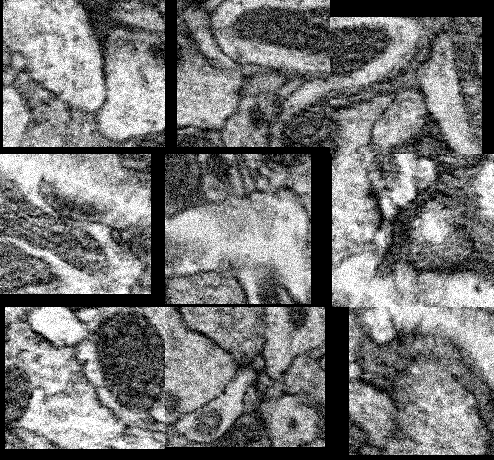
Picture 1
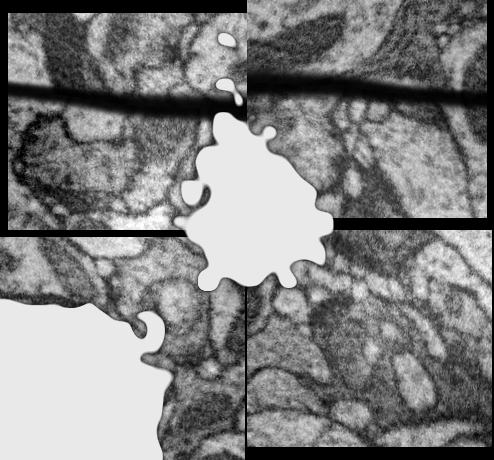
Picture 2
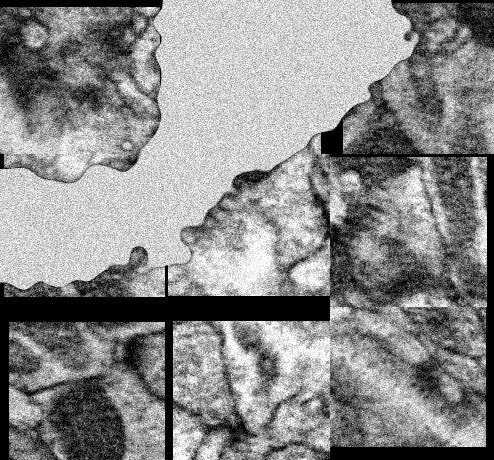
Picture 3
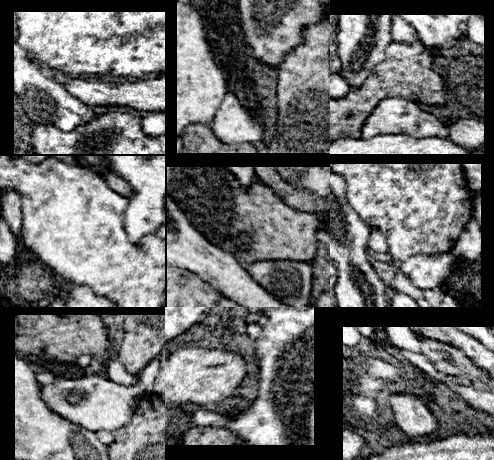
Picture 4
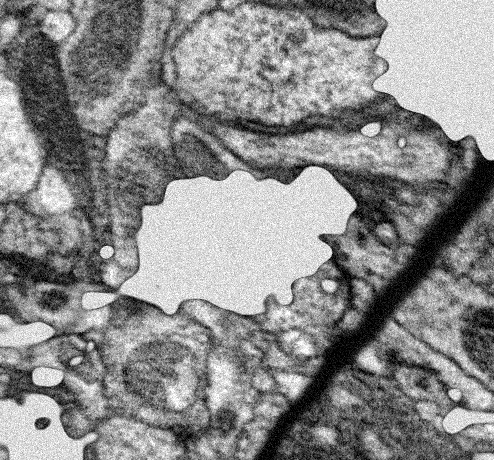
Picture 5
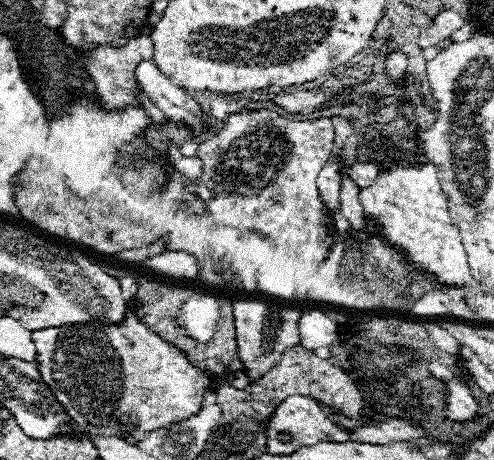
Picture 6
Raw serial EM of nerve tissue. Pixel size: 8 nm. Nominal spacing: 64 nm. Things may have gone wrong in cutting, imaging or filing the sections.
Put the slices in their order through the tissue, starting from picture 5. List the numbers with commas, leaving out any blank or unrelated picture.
5, 4, 2, 6, 3, 1

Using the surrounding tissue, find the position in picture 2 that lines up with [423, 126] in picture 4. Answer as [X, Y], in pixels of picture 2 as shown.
[304, 402]

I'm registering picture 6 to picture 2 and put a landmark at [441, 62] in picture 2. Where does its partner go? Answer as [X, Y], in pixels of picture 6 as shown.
[426, 73]

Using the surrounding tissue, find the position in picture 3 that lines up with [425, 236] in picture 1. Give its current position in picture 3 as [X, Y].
[365, 255]

